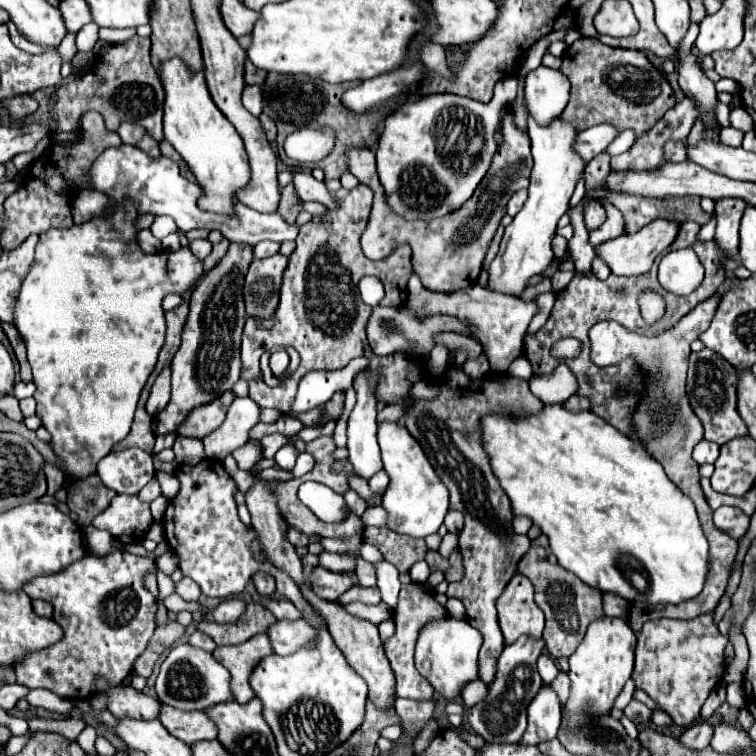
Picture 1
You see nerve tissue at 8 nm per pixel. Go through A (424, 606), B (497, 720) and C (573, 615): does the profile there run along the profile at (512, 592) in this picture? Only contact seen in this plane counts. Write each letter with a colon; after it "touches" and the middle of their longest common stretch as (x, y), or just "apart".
A: apart
B: touches (524, 635)
C: touches (534, 599)

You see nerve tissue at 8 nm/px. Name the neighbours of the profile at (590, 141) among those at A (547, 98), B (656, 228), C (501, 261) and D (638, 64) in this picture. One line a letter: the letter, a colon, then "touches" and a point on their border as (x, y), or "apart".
A: apart
B: apart
C: touches (575, 151)
D: touches (601, 124)

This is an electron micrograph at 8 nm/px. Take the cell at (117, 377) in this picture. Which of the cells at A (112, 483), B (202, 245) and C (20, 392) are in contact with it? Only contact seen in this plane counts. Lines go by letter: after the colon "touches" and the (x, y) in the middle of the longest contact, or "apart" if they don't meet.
A: touches (101, 459)
B: touches (194, 254)
C: touches (35, 387)

